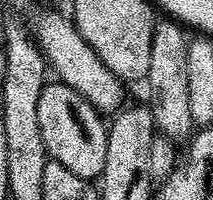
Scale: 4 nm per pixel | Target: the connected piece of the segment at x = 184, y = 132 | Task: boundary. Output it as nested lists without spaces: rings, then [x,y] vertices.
[[[162,18],[155,23],[152,34],[152,58],[148,62],[148,74],[144,81],[145,87],[150,87],[148,107],[154,114],[155,129],[173,142],[185,141],[196,128],[192,110],[188,110],[188,46],[190,40],[186,34],[188,34],[187,29],[175,19]]]

